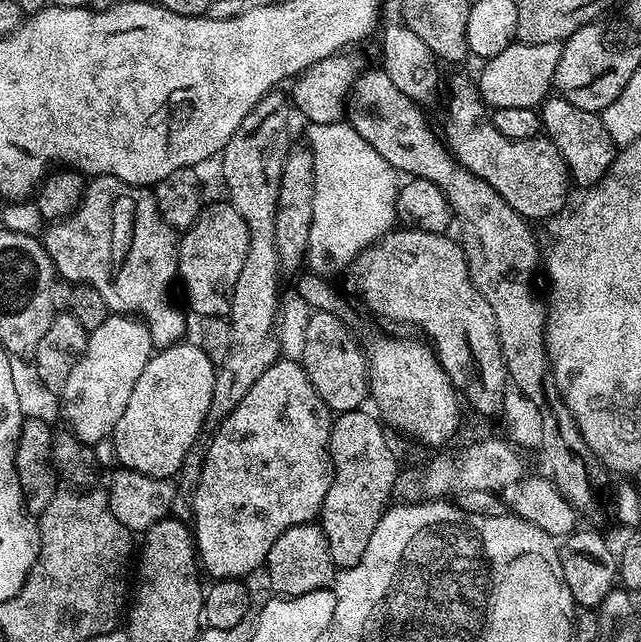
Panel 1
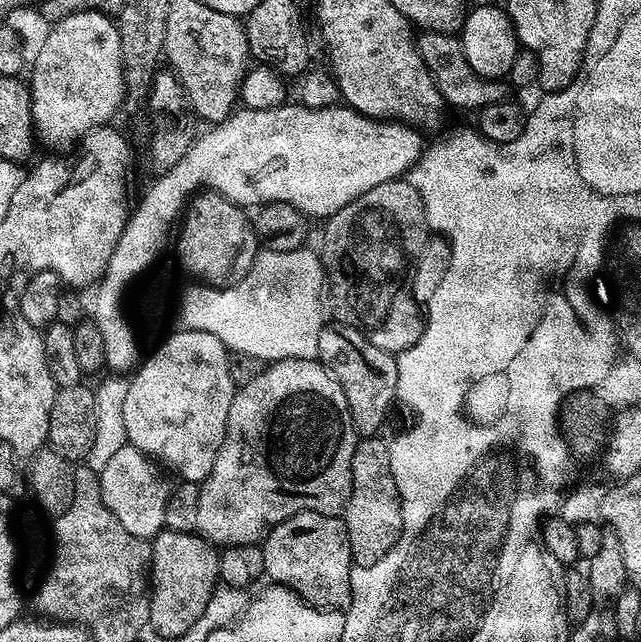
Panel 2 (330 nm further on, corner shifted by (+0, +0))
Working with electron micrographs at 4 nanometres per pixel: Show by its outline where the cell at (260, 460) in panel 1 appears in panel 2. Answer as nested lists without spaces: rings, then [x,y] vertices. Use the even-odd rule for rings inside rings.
[[[319,359],[271,361],[264,367],[262,374],[258,374],[258,378],[254,378],[254,382],[246,382],[246,386],[237,388],[234,402],[230,402],[230,418],[226,422],[224,441],[216,451],[214,466],[210,470],[210,474],[200,484],[196,532],[213,546],[259,545],[271,528],[278,526],[283,520],[299,512],[317,512],[327,516],[340,516],[350,498],[350,490],[352,489],[352,459],[357,439],[358,433],[352,421],[352,411],[348,409],[346,394],[342,394],[342,386],[338,386],[338,382],[328,373],[327,368],[320,363]]]

